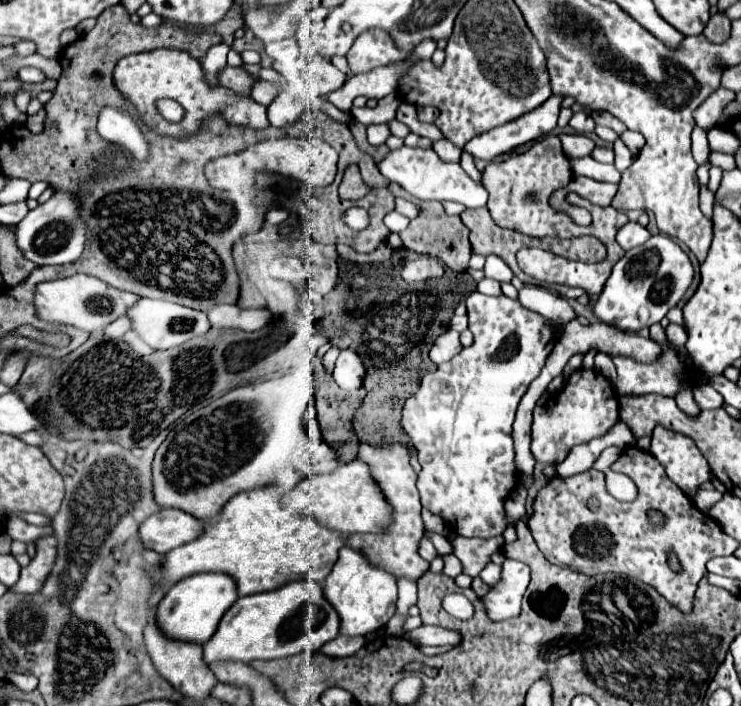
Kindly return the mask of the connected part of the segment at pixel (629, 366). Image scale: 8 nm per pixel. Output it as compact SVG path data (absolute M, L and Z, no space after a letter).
M659 344L661 348L661 356L651 362L651 364L643 364L635 358L629 356L611 356L613 364L617 366L617 380L615 380L615 390L618 395L637 395L636 392L659 392L665 396L677 396L681 390L681 380L689 382L691 380L691 370L685 368L685 364L681 362L681 354L669 346Z

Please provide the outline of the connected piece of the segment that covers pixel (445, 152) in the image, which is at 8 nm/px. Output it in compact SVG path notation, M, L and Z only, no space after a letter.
M437 140L437 142L433 142L433 150L439 154L441 160L455 160L455 162L459 162L461 148L457 148L449 140Z

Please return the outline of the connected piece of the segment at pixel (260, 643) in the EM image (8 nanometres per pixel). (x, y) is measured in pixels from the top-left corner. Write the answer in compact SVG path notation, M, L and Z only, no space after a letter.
M295 580L283 588L239 598L221 618L211 640L203 644L205 662L215 660L275 660L299 652L319 652L323 644L339 636L341 618L315 580Z

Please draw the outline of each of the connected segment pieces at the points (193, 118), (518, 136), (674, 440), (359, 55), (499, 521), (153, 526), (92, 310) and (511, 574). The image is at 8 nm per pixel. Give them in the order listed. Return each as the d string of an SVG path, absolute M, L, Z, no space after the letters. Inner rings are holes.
M151 50L151 52L131 54L119 60L115 68L115 84L133 102L141 120L163 136L187 136L195 132L201 126L201 120L211 112L221 112L227 118L227 122L239 126L249 126L249 128L269 126L267 106L257 104L251 98L237 98L231 90L223 86L211 86L205 80L201 62L183 50ZM161 98L171 98L179 102L185 110L185 116L179 122L165 120L155 106L155 102Z
M551 96L545 100L545 104L541 104L539 108L535 108L533 112L527 112L523 116L519 116L517 120L511 120L507 124L501 124L489 132L483 132L479 136L475 136L471 142L467 142L465 146L465 152L469 152L473 158L483 158L483 160L493 160L497 158L499 154L505 154L525 142L531 142L543 134L549 134L557 128L557 118L559 118L559 110L561 110L561 102L563 102L563 96Z
M661 424L653 428L653 440L649 452L665 466L669 478L691 498L697 496L697 490L703 482L711 480L711 468L695 442L679 432L667 430Z
M371 28L363 32L347 52L347 62L349 62L349 74L347 76L357 76L365 74L373 68L379 66L391 66L395 60L405 60L405 50L399 50L393 42L393 38L381 30L381 28Z
M473 292L467 298L467 316L469 330L475 334L475 342L461 350L451 362L441 364L433 374L423 378L421 388L403 406L401 424L413 440L419 462L423 466L417 482L423 508L441 516L461 536L493 538L501 536L507 526L519 522L509 522L505 516L505 500L519 478L517 466L513 462L515 452L511 426L517 404L523 392L527 392L527 384L539 376L547 356L555 346L555 332L543 316L523 308L517 300L511 300L503 294L485 296L481 292Z
M163 508L155 516L149 516L139 528L139 536L145 548L159 554L193 542L203 534L203 522L183 510Z
M75 274L61 280L43 282L37 286L35 292L35 306L37 316L47 322L61 322L75 326L85 332L101 332L107 324L123 316L139 298L129 292L115 290L113 286L101 282L99 278L93 278L89 274Z
M505 558L501 582L495 584L482 602L487 606L487 614L491 620L505 620L519 616L521 598L529 584L529 568L523 562L515 562Z

